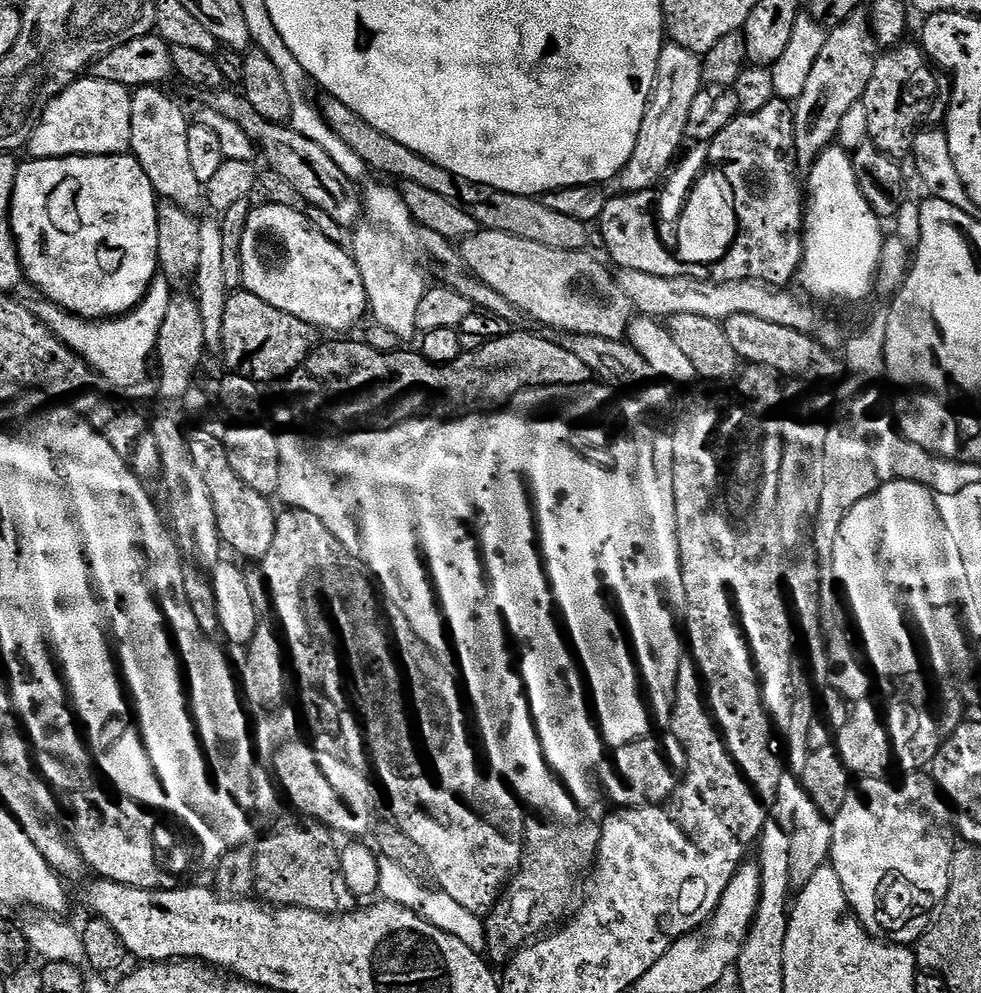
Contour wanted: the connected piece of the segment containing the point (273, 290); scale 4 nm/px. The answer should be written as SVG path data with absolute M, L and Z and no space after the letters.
M269 204L253 207L251 214L246 218L246 226L240 235L238 247L243 291L258 294L262 302L278 306L280 312L311 324L317 330L325 328L326 331L332 332L328 334L348 334L369 311L366 286L362 282L362 274L351 251L326 238L326 235L318 230L318 226L308 221L301 209Z

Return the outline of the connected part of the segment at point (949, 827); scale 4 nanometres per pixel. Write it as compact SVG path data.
M912 774L901 784L891 784L891 779L861 779L858 787L849 795L848 800L841 808L840 815L835 818L833 826L833 846L830 857L831 867L835 868L838 878L842 882L842 886L846 890L846 898L848 905L855 912L856 917L860 919L861 924L870 935L875 936L889 944L903 944L905 946L915 945L924 939L932 928L934 917L944 905L948 891L951 888L952 863L958 849L958 824L952 821L953 809L950 807L949 801L943 792L936 786L935 780L928 774Z

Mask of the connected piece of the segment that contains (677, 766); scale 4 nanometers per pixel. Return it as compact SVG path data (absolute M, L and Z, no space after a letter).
M664 734L661 740L645 737L635 740L615 753L612 768L605 767L604 792L617 804L617 809L654 808L671 800L690 768L688 752L675 735Z

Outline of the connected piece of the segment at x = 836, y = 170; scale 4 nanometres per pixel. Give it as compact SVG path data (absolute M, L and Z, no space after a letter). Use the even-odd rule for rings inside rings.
M829 146L825 148L824 153L817 158L813 164L810 165L810 171L812 172L806 176L806 207L804 210L804 259L800 262L800 271L798 273L798 284L801 289L813 301L821 302L820 300L841 300L844 304L860 304L868 295L871 294L872 288L877 287L878 284L878 273L880 271L880 259L884 253L884 242L886 239L886 233L882 225L881 217L877 216L875 208L868 200L867 196L864 195L864 190L860 186L860 179L856 176L856 167L852 164L852 157L845 149L839 146Z

